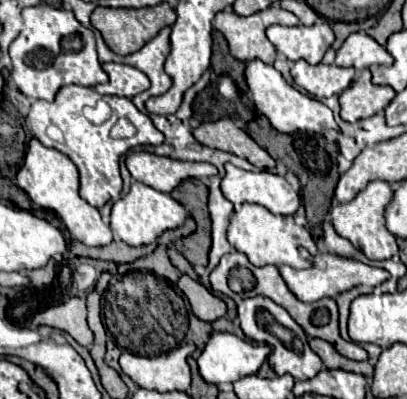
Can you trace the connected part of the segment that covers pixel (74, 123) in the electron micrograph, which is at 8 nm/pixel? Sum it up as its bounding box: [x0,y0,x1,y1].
[28,84,164,208]

